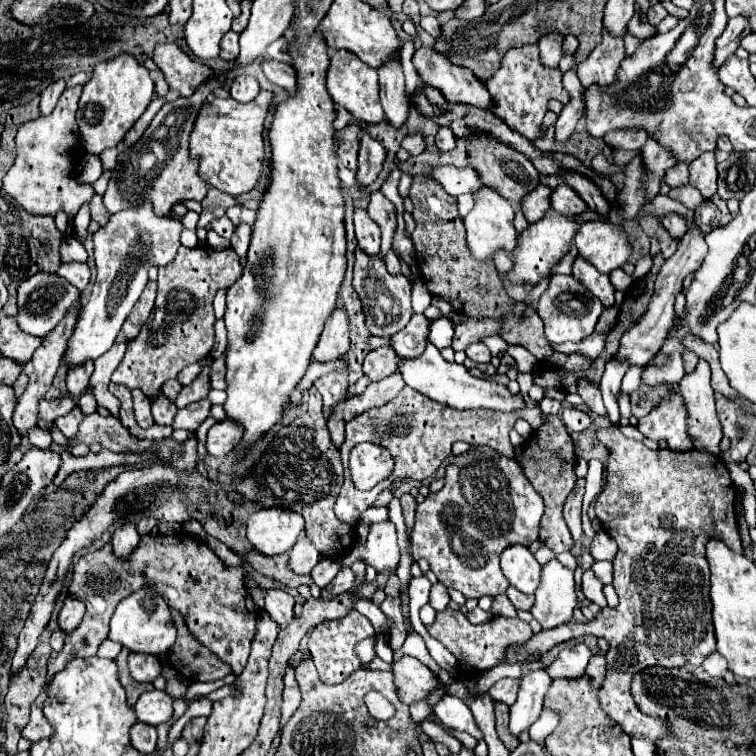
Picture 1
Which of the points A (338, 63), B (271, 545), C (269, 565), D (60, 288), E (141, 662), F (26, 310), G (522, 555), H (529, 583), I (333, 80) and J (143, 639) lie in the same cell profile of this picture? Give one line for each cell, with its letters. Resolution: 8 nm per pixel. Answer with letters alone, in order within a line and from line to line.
A I
B
C
D F
E
G H
J

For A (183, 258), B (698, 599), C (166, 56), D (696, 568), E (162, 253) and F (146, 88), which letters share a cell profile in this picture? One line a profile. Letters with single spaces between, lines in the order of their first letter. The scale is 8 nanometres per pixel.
A
B D
C
E
F

